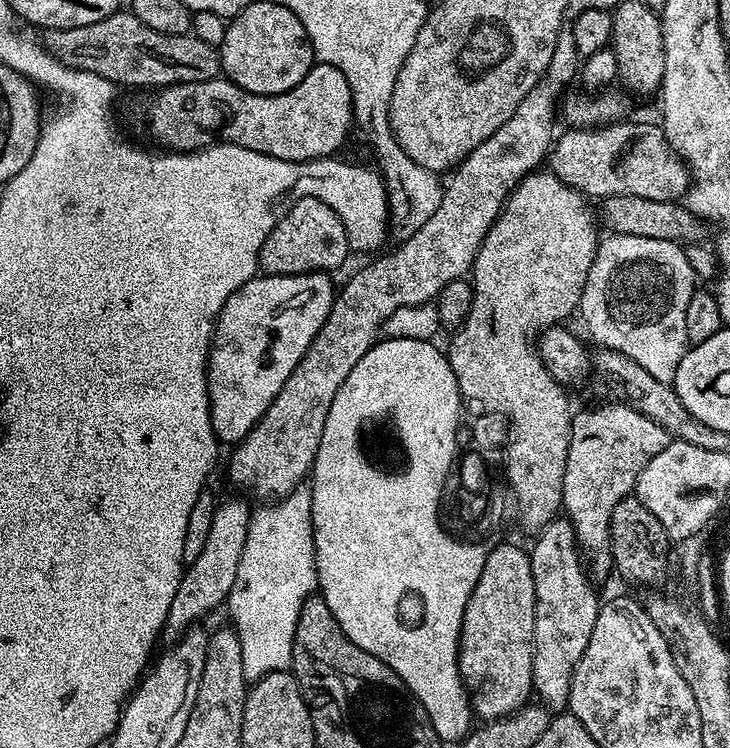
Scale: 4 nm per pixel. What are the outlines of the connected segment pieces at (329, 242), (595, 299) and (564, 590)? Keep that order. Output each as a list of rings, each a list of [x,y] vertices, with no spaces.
[[[307,196],[295,200],[274,230],[270,230],[266,242],[262,242],[258,268],[261,273],[270,276],[301,276],[307,272],[332,274],[335,268],[347,262],[348,255],[348,235],[338,214],[334,214],[324,200]]]
[[[608,234],[596,246],[596,257],[590,266],[578,316],[584,319],[588,332],[601,349],[618,351],[633,359],[658,382],[671,385],[678,374],[678,366],[690,345],[686,338],[686,306],[697,291],[698,279],[686,260],[681,245],[662,238],[638,238]]]
[[[567,518],[551,520],[533,540],[536,541],[533,542],[532,548],[530,547],[530,555],[534,574],[536,617],[532,639],[532,691],[539,703],[553,713],[559,714],[567,709],[572,671],[582,658],[582,650],[586,650],[586,642],[590,642],[590,634],[594,630],[594,622],[598,618],[602,600],[601,597],[596,597],[596,592],[592,589],[593,581],[586,571],[581,550],[576,544],[576,535]]]

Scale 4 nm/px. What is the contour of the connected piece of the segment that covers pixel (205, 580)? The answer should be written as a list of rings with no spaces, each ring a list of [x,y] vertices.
[[[223,500],[216,506],[214,523],[210,526],[210,534],[206,538],[206,546],[202,546],[202,554],[193,564],[184,569],[184,577],[180,580],[178,594],[174,594],[174,602],[170,602],[170,614],[166,614],[166,622],[162,633],[163,639],[175,641],[193,627],[207,612],[223,605],[234,586],[234,577],[238,575],[238,562],[242,559],[242,549],[246,546],[246,534],[252,521],[253,509],[248,508],[244,500]]]

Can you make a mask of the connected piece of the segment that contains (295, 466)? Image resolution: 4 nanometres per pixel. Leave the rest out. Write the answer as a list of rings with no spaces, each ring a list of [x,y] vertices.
[[[565,22],[560,27],[558,42],[544,76],[534,90],[522,98],[518,110],[456,165],[443,185],[442,202],[426,226],[408,240],[397,243],[393,252],[372,258],[377,260],[370,261],[344,285],[339,285],[330,314],[314,342],[310,342],[302,362],[294,366],[294,374],[286,378],[286,386],[278,390],[278,398],[274,398],[248,437],[231,449],[228,476],[234,483],[253,492],[260,502],[280,500],[305,483],[318,454],[322,426],[326,426],[326,414],[330,414],[330,402],[334,402],[338,386],[342,386],[346,374],[358,366],[358,358],[377,343],[384,320],[390,318],[394,310],[431,304],[446,285],[465,279],[471,273],[478,250],[490,226],[504,211],[509,194],[529,172],[543,165],[540,163],[543,160],[545,163],[551,153],[558,136],[558,105],[565,95],[564,87],[577,79],[581,63],[572,25]]]

